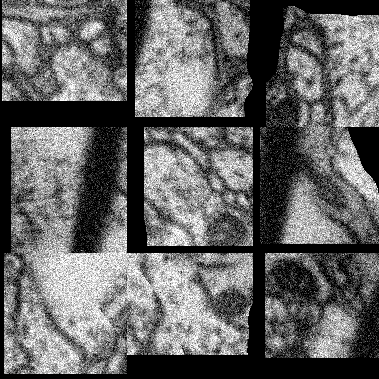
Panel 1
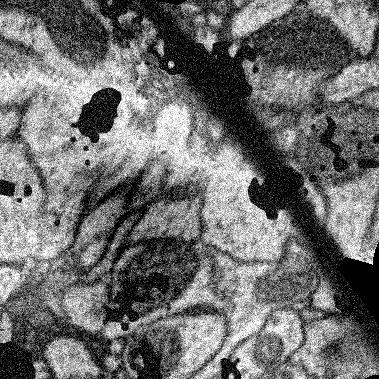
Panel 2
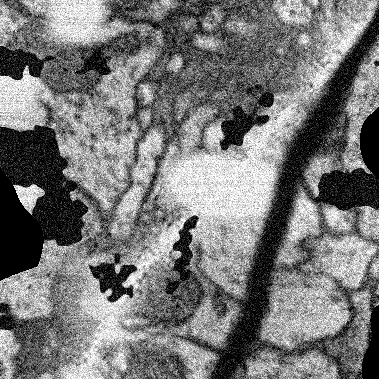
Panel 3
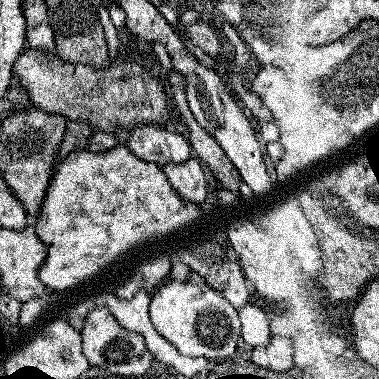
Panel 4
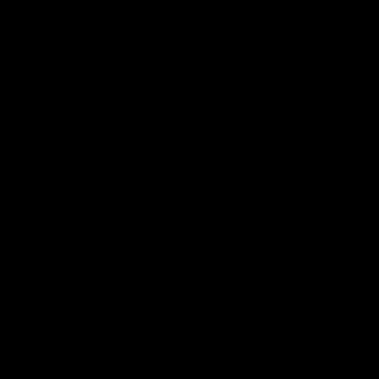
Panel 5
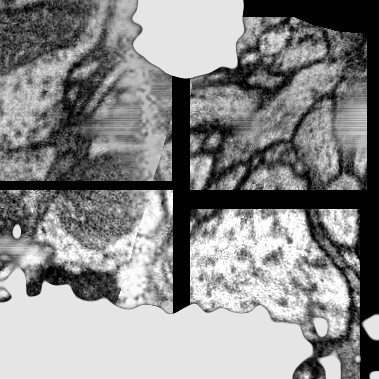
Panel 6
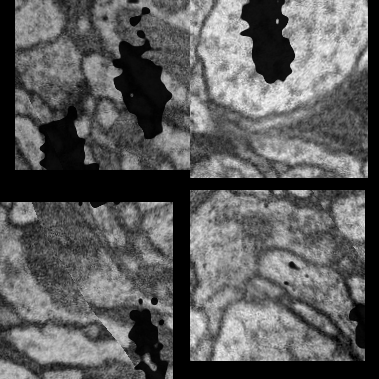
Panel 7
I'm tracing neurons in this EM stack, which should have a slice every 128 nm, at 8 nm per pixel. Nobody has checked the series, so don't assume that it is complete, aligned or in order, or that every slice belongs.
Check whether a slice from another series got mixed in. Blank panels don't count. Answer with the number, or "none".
1

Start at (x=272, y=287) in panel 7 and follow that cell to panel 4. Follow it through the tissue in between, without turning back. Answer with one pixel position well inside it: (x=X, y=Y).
(x=102, y=142)

